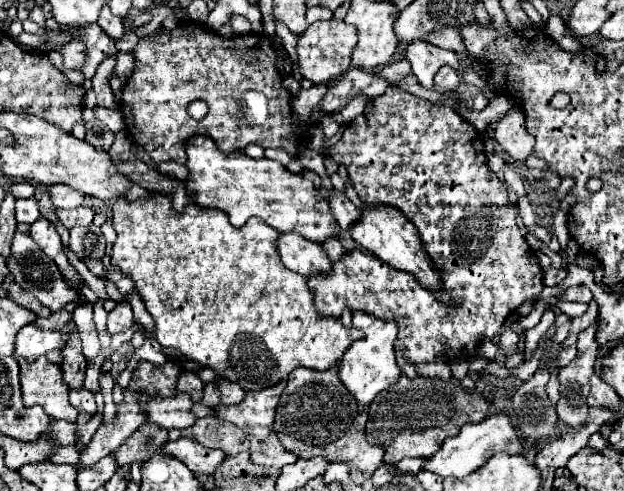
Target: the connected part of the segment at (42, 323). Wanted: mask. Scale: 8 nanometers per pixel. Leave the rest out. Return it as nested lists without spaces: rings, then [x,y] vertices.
[[[80,295],[76,301],[70,301],[68,305],[64,305],[60,311],[52,313],[48,319],[36,319],[36,327],[44,327],[44,329],[56,329],[56,331],[62,331],[62,327],[72,319],[72,311],[82,305],[82,303],[88,303],[88,299],[84,295]]]

